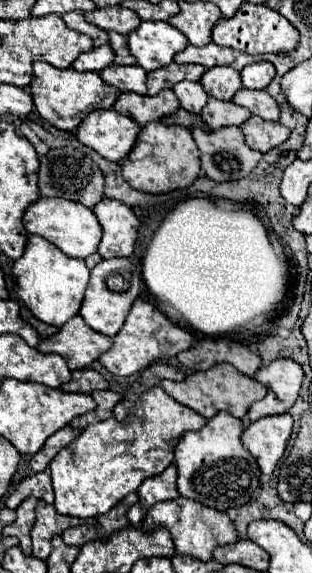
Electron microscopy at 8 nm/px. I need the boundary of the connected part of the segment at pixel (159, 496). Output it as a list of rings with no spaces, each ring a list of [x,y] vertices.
[[[172,463],[164,473],[144,479],[138,489],[138,497],[140,497],[140,501],[136,505],[132,505],[128,511],[128,519],[132,525],[140,525],[146,511],[152,505],[180,497],[178,489],[176,489],[176,465]]]

